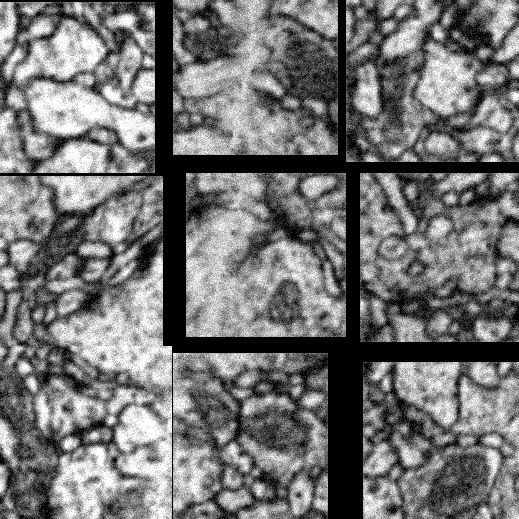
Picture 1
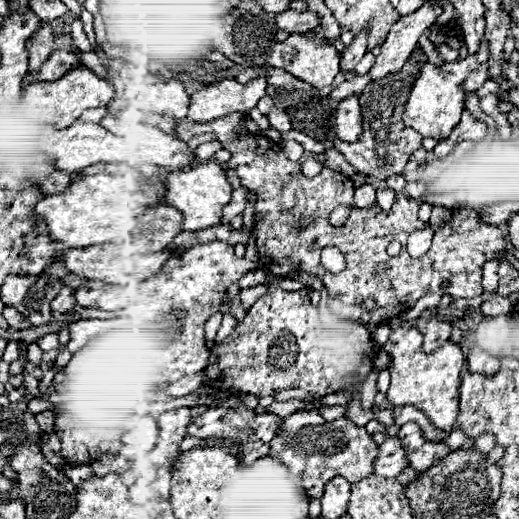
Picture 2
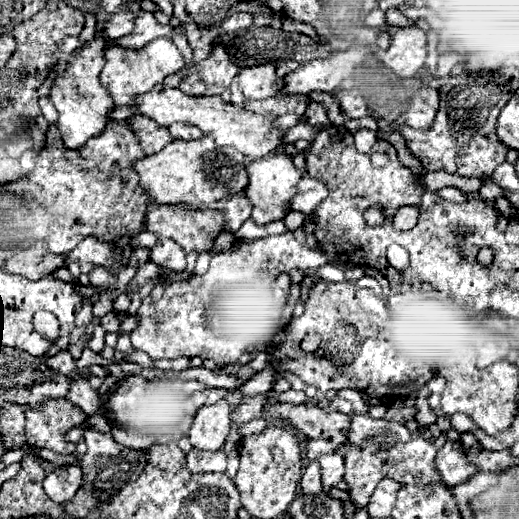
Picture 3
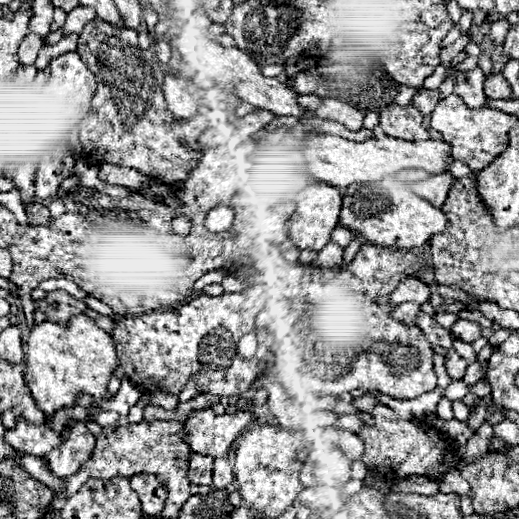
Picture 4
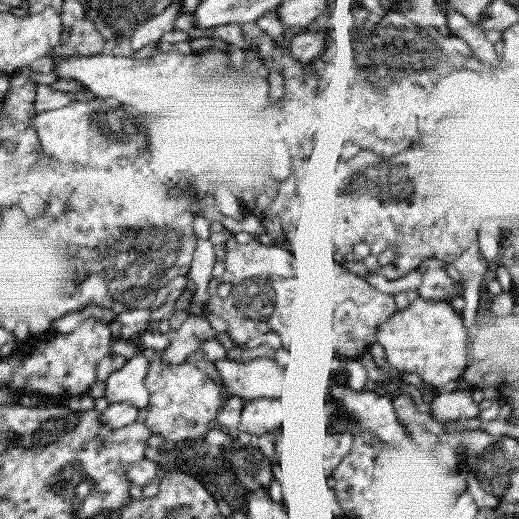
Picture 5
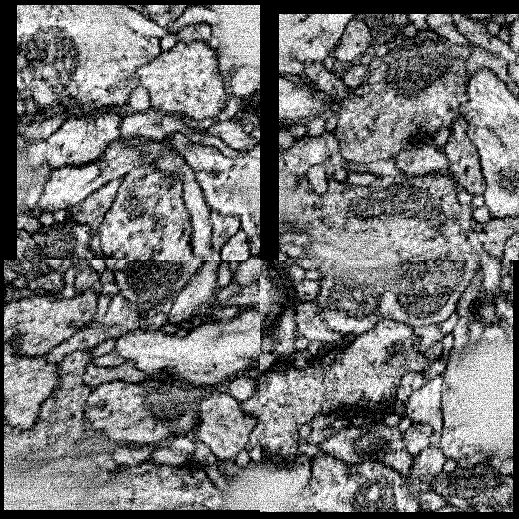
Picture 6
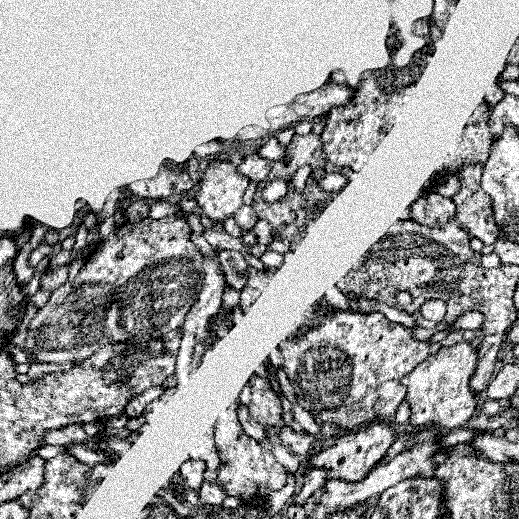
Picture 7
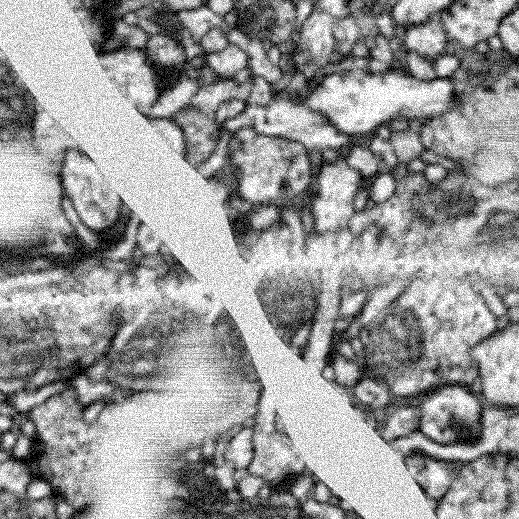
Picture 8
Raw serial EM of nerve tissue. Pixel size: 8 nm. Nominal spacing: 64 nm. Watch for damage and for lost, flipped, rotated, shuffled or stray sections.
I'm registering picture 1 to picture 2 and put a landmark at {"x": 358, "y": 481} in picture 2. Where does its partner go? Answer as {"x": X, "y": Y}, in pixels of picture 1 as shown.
{"x": 323, "y": 475}

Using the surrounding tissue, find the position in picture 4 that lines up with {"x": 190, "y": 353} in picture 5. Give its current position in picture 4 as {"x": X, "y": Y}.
{"x": 264, "y": 413}

